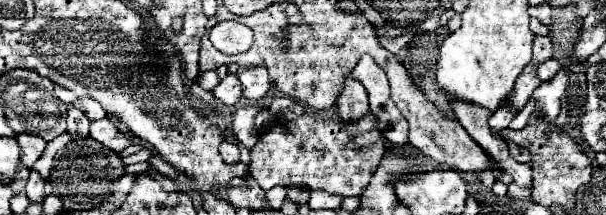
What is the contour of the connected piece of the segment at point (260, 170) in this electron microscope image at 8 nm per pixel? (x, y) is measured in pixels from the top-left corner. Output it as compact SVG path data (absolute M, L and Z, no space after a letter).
M304 111L296 121L286 121L282 125L274 123L268 131L260 133L258 143L250 151L250 175L262 189L270 189L274 185L300 185L310 191L326 191L342 197L360 195L360 191L368 185L372 171L380 163L384 155L384 135L378 131L376 117L366 113L364 117L348 123L344 119L322 119L318 113Z

